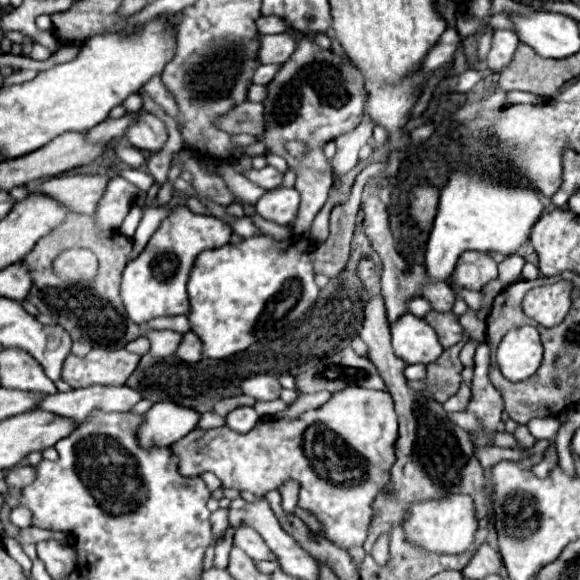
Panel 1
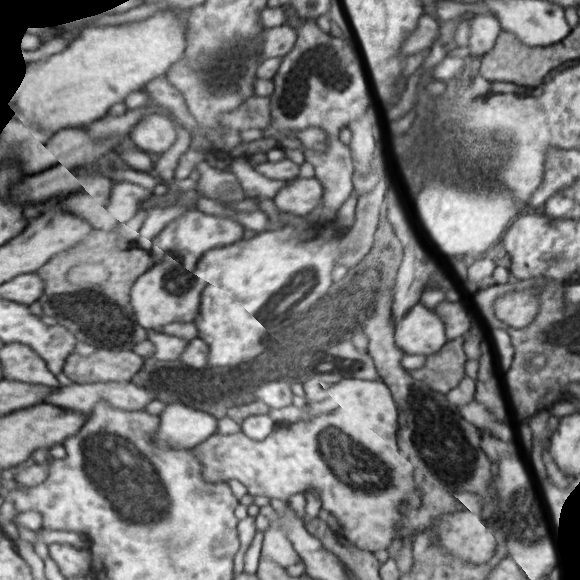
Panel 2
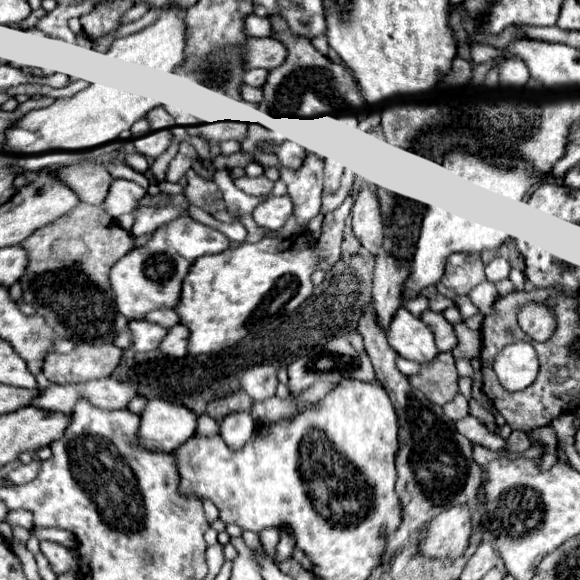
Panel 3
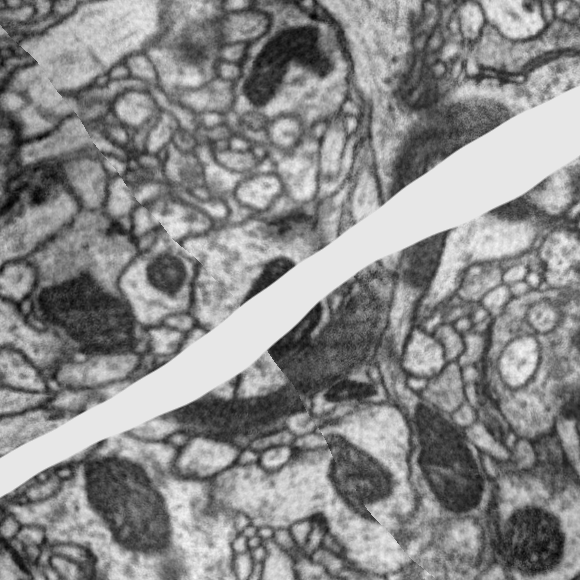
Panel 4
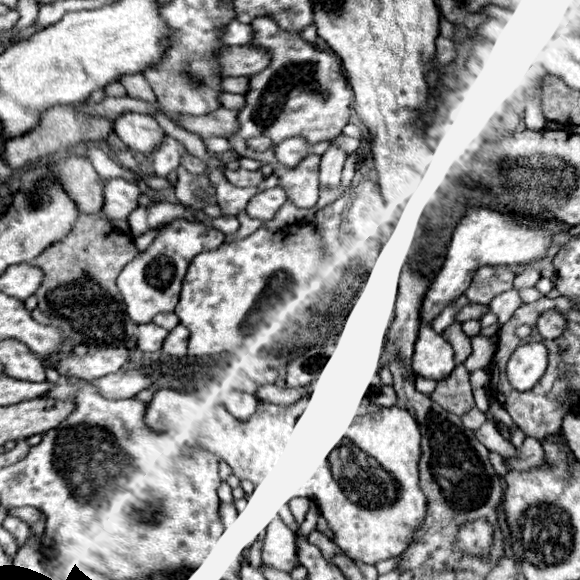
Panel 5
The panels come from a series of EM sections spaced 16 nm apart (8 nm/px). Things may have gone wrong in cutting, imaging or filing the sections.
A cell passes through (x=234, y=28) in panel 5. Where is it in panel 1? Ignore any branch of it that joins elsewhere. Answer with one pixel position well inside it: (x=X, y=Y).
(x=269, y=25)

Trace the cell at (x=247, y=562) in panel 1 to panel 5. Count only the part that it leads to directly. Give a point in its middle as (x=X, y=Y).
(x=281, y=579)

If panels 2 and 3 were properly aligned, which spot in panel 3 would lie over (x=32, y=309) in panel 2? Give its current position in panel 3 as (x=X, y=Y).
(x=12, y=293)

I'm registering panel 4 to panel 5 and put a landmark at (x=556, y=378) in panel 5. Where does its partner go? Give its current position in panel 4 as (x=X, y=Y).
(x=549, y=373)

